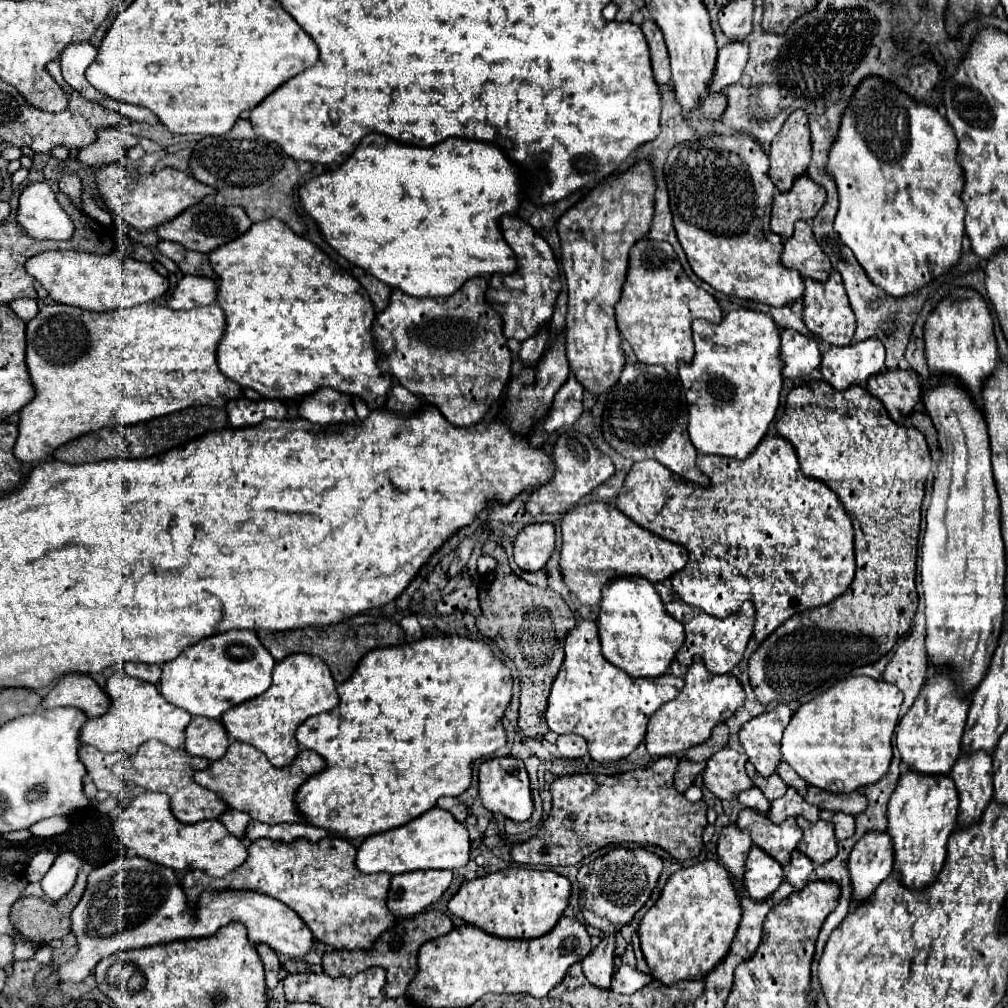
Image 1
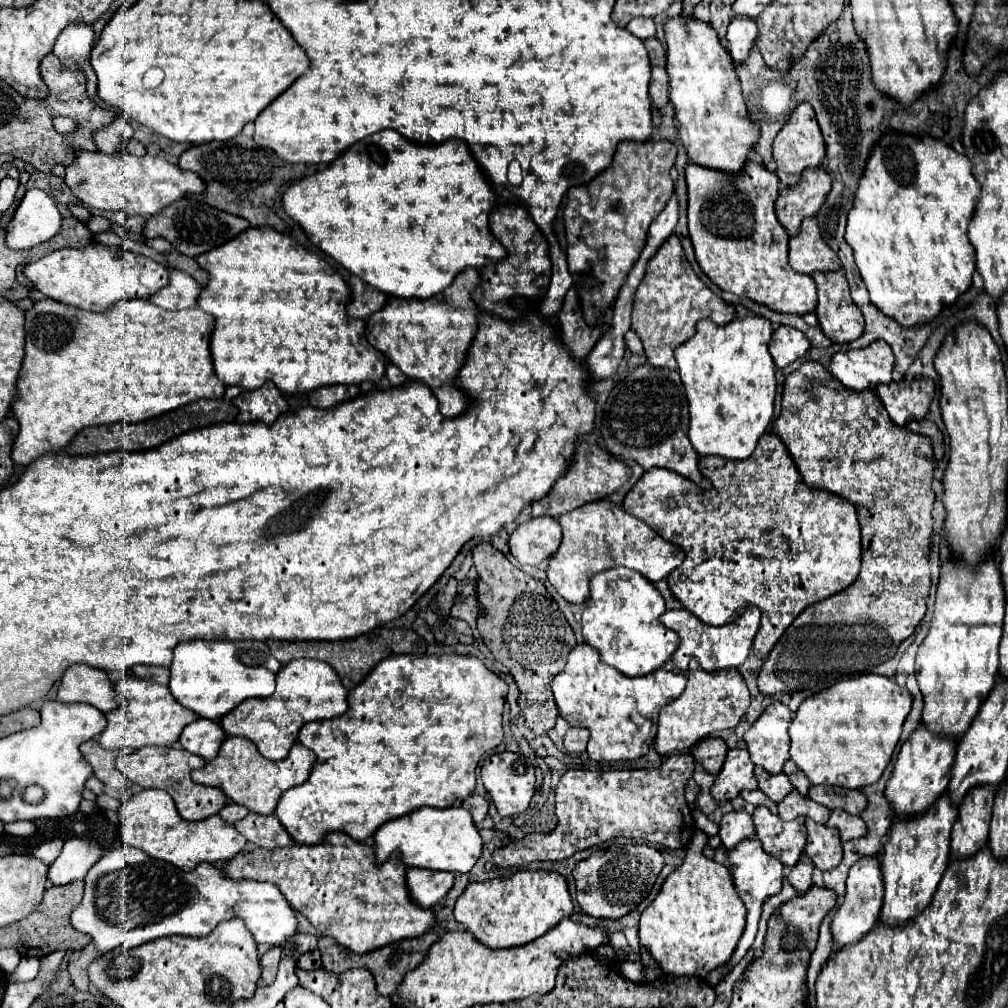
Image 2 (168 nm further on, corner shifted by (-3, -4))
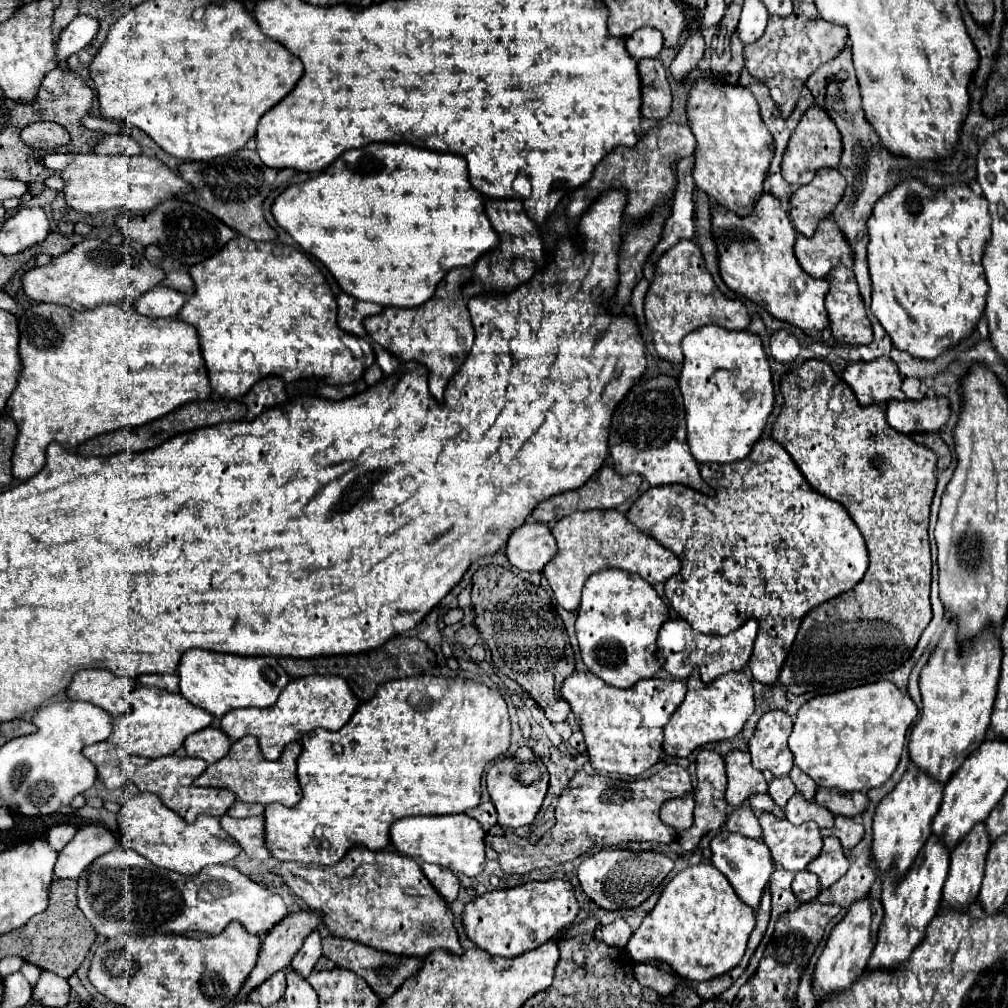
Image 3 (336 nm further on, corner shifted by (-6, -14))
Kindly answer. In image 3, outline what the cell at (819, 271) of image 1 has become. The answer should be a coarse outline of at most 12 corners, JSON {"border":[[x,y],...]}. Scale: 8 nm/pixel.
{"border":[[832,219],[812,237],[798,235],[800,267],[824,279],[838,263],[852,267],[852,249]]}

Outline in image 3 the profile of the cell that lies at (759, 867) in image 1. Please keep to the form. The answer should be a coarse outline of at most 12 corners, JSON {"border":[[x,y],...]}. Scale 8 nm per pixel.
{"border":[[722,829],[712,863],[756,909],[774,871],[762,841]]}

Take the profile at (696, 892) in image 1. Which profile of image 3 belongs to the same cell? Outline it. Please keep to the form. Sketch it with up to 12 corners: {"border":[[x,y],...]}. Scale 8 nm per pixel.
{"border":[[684,869],[630,937],[636,963],[702,983],[740,963],[754,909]]}

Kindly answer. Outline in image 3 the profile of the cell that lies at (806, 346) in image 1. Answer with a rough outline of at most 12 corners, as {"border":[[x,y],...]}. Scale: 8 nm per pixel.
{"border":[[790,331],[770,337],[770,353],[778,363],[792,363],[800,341]]}

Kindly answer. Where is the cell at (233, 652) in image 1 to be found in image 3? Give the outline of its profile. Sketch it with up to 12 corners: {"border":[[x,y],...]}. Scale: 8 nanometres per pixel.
{"border":[[182,655],[180,695],[216,719],[272,707],[290,681],[276,657]]}

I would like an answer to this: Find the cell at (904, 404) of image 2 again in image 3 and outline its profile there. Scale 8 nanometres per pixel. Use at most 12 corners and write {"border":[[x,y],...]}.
{"border":[[922,397],[886,405],[900,433],[938,431],[950,417],[948,399]]}

